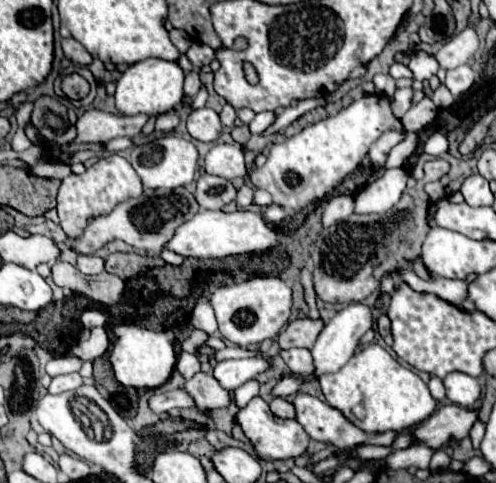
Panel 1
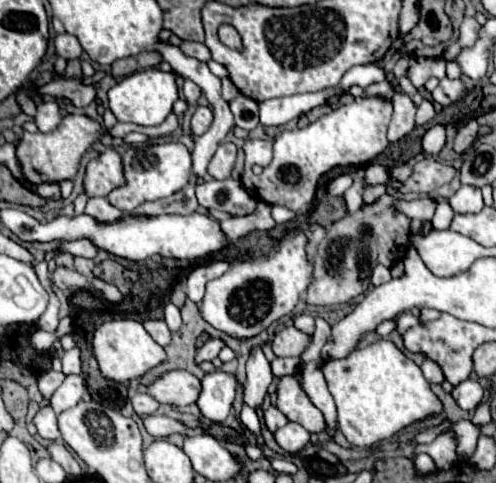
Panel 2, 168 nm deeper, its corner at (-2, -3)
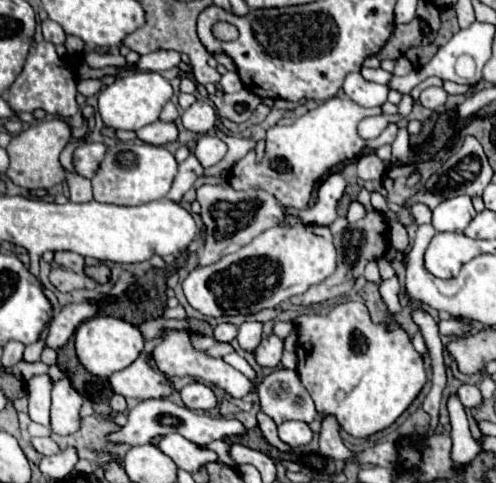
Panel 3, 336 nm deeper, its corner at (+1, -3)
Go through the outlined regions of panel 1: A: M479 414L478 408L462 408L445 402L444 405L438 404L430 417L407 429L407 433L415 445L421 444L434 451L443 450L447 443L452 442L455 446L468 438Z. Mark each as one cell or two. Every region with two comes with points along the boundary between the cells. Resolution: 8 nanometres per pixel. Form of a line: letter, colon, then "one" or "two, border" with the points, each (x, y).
A: one

